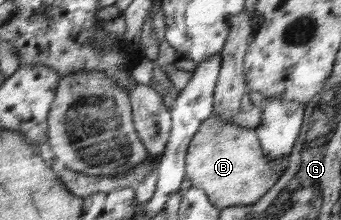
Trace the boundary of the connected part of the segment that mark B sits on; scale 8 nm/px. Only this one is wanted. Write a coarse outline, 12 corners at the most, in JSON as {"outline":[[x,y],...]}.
{"outline":[[201,123],[186,179],[207,195],[265,195],[291,163],[253,129]]}

